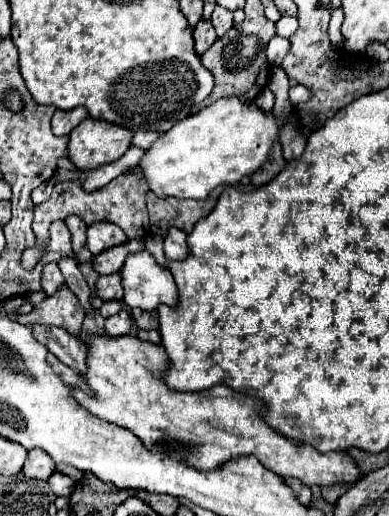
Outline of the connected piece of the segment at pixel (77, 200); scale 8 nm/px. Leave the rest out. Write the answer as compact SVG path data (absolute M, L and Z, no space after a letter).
M137 167L127 169L127 173L123 173L121 177L113 179L109 185L105 185L105 187L93 191L93 193L83 191L77 181L61 181L61 183L57 183L53 187L51 197L45 203L35 207L33 233L37 237L37 243L35 243L33 249L25 249L25 253L21 257L23 269L31 271L39 263L45 247L49 245L49 225L55 219L65 219L69 215L81 217L87 225L93 225L97 221L115 223L115 225L119 225L127 233L129 239L145 237L149 233L149 217L147 217L147 207L145 207L145 195L147 195L147 185L141 181L141 175L137 173Z

